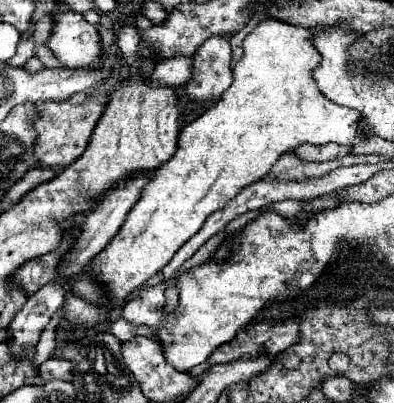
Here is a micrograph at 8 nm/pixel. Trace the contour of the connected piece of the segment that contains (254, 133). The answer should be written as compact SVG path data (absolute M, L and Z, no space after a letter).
M261 20L253 32L243 42L245 54L237 62L233 70L233 84L225 90L225 94L207 108L199 118L183 126L179 134L179 148L175 156L157 170L157 174L149 180L145 190L141 192L137 204L129 210L119 232L109 240L109 244L89 262L89 274L105 288L109 296L109 306L97 306L87 302L85 298L67 292L63 306L63 324L57 330L79 330L93 328L93 324L101 324L109 318L109 310L123 304L135 290L139 290L149 278L159 274L165 264L175 256L175 252L203 226L209 214L221 210L239 190L249 186L255 180L261 180L269 168L277 162L281 152L289 152L299 144L345 144L355 146L363 144L367 138L359 126L359 114L345 106L339 106L327 100L315 84L313 68L319 64L317 50L311 42L311 32L307 28L289 26L277 20Z

